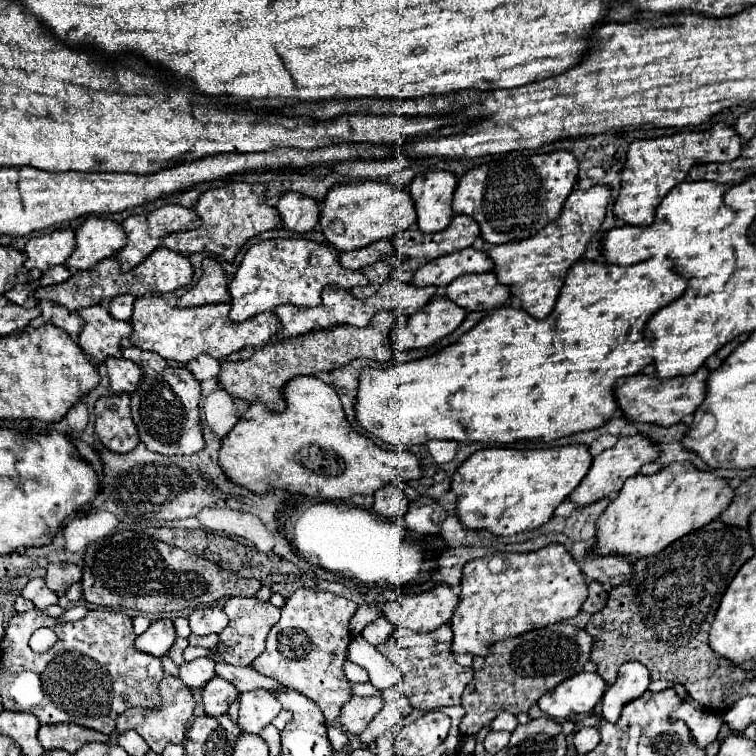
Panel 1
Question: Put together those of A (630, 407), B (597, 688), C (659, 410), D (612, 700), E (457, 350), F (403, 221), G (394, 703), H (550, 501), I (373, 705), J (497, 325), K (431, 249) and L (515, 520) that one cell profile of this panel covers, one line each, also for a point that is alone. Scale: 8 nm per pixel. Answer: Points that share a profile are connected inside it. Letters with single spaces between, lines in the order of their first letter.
A C
B
D
E J
F
G
H L
I
K

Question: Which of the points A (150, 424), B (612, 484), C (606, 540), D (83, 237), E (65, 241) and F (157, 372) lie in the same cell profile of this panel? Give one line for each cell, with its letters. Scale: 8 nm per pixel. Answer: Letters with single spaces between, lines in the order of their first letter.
A F
B
C
D
E

